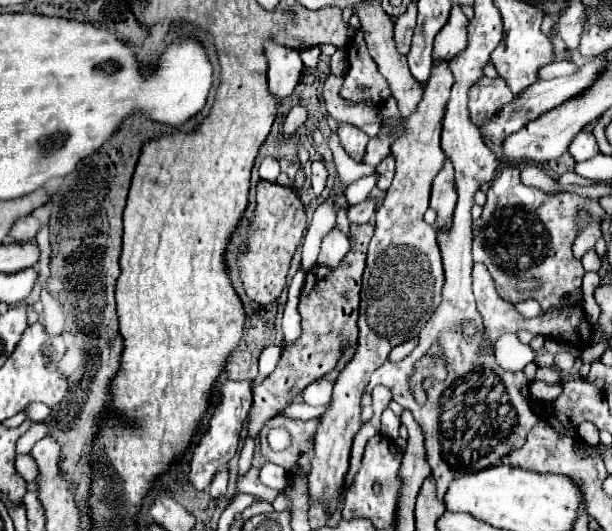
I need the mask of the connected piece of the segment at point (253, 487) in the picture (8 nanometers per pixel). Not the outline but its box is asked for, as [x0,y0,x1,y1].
[237,466,279,502]

